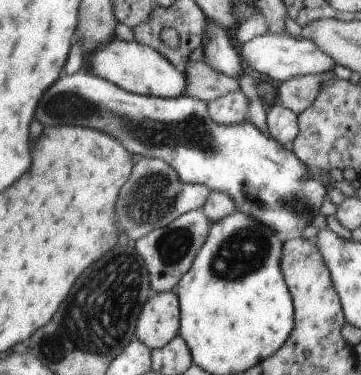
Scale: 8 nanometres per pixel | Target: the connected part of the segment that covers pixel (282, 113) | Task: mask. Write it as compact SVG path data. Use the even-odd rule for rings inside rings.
M280 103L274 104L267 113L266 125L270 137L279 144L290 146L299 132L298 114Z

